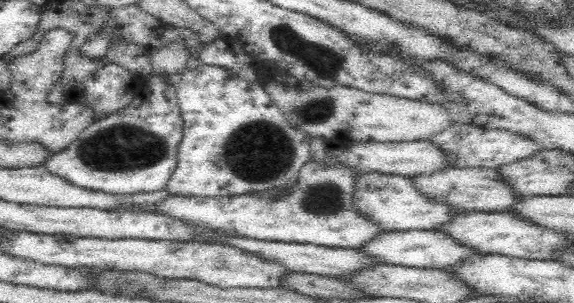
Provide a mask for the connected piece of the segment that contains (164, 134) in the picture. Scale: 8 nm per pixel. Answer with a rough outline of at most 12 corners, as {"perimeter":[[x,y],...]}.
{"perimeter":[[152,73],[44,166],[78,187],[166,190],[184,128]]}

